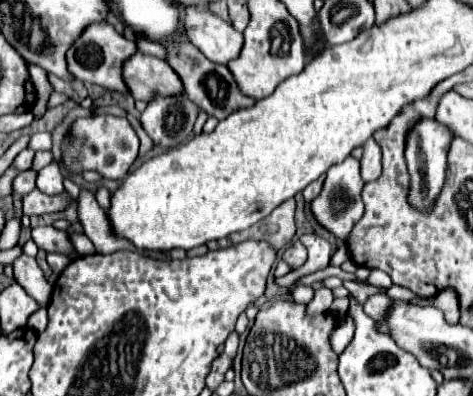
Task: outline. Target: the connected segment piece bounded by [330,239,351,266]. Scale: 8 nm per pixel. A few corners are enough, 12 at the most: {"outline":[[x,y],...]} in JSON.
{"outline":[[336,239],[338,249],[330,260],[330,265],[341,266],[351,258],[345,243]]}

